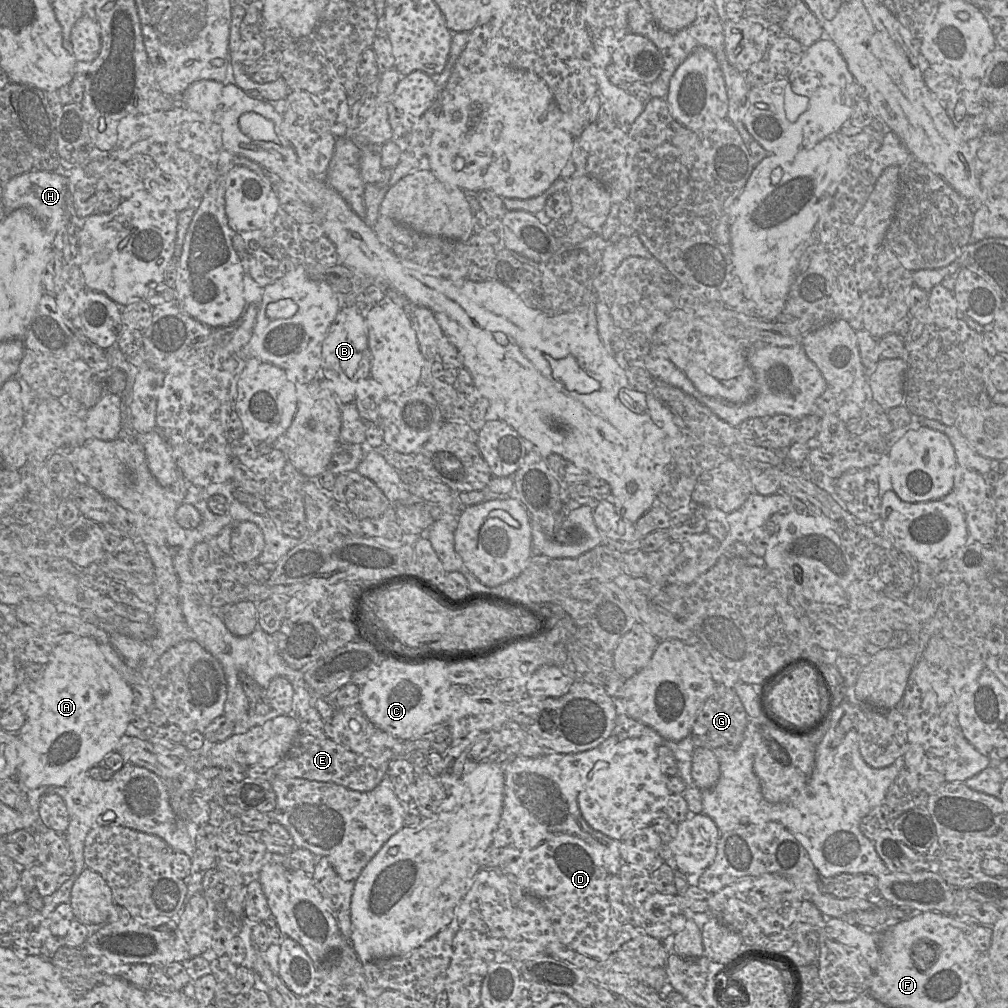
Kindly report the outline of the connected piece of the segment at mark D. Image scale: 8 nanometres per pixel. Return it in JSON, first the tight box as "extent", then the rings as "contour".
{"extent":[491,735,671,986],"contour":[[[611,735],[599,746],[579,753],[547,753],[539,757],[515,757],[502,766],[504,775],[503,804],[500,819],[494,832],[491,847],[501,849],[501,861],[498,870],[510,883],[516,884],[527,894],[541,899],[551,911],[553,930],[563,945],[603,964],[609,964],[611,969],[625,972],[639,981],[648,982],[650,986],[660,986],[665,981],[665,965],[670,953],[670,943],[662,942],[644,932],[631,923],[632,907],[627,903],[619,878],[620,867],[623,863],[619,860],[620,841],[631,832],[649,826],[651,820],[664,808],[671,794],[667,787],[667,775],[659,766],[658,746],[649,739],[626,738],[619,739]]]}

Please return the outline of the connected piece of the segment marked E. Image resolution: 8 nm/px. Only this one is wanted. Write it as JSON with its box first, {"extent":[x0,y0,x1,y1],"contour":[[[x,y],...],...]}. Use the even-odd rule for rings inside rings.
{"extent":[275,732,394,791],"contour":[[[299,732],[291,747],[275,767],[275,776],[303,778],[318,782],[332,782],[354,791],[371,791],[385,777],[394,759],[393,749],[385,749],[381,755],[361,755],[328,738],[322,733]]]}

